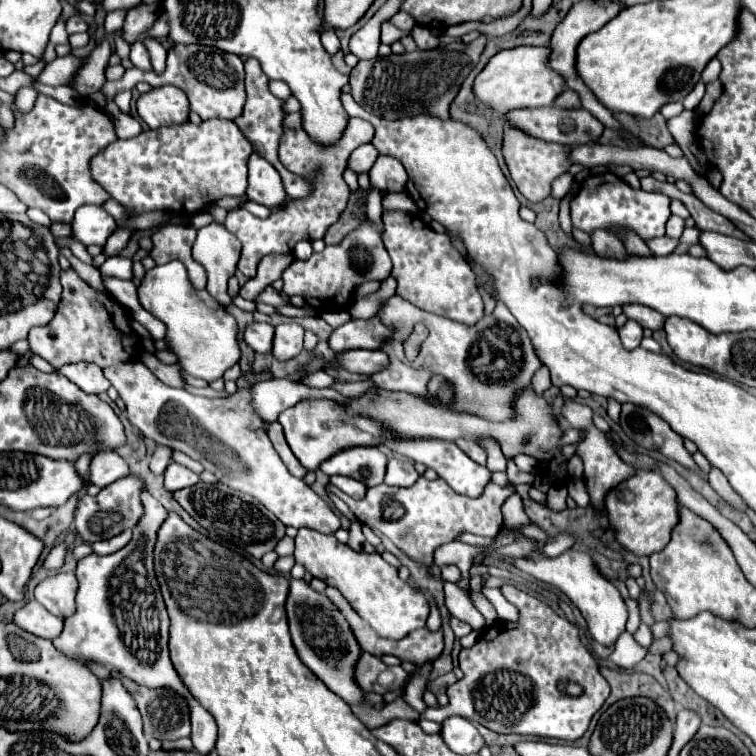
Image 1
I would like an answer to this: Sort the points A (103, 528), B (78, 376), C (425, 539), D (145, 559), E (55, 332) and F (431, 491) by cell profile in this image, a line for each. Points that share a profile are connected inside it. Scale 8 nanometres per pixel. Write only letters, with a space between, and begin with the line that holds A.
A
B
C F
D
E

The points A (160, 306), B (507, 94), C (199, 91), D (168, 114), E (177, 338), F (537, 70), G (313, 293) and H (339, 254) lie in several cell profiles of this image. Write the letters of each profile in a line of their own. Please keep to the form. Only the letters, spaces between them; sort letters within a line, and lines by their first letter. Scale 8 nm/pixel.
A E
B F
C
D
G H

